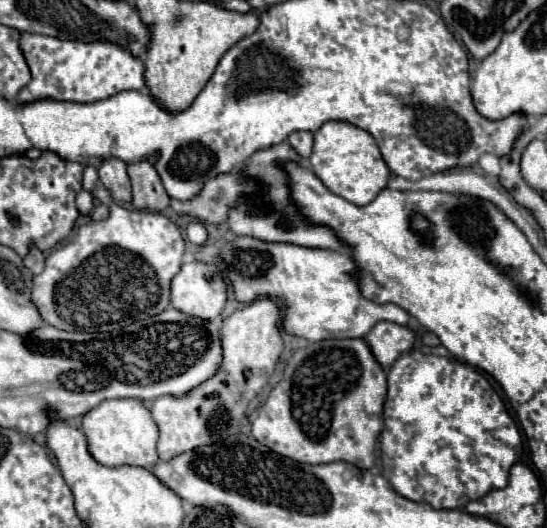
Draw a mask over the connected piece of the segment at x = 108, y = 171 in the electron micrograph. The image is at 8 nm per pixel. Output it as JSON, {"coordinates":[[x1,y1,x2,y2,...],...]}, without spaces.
{"coordinates":[[105,159,99,167,99,181,117,203,131,203,131,181,121,159]]}

